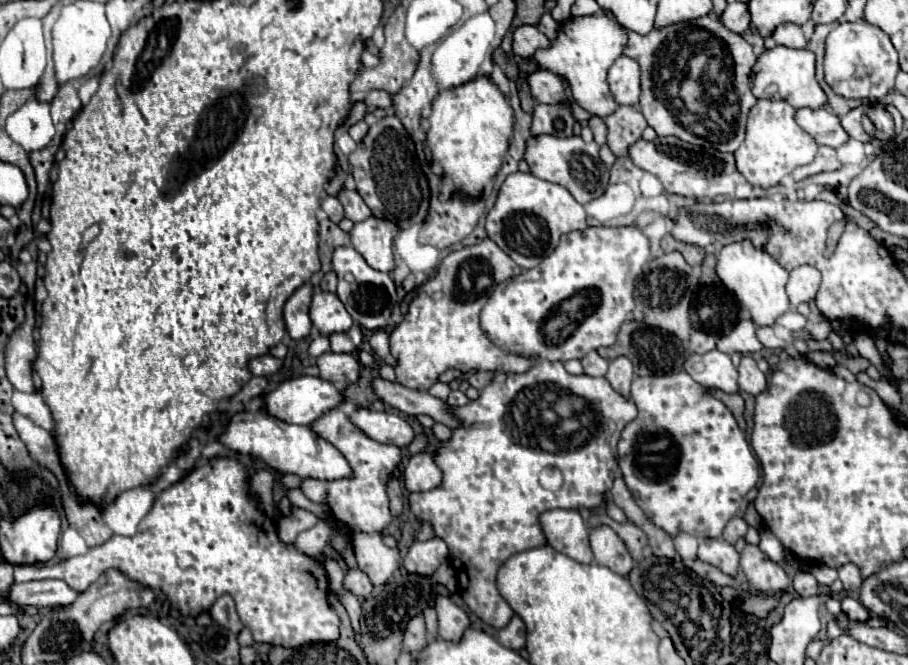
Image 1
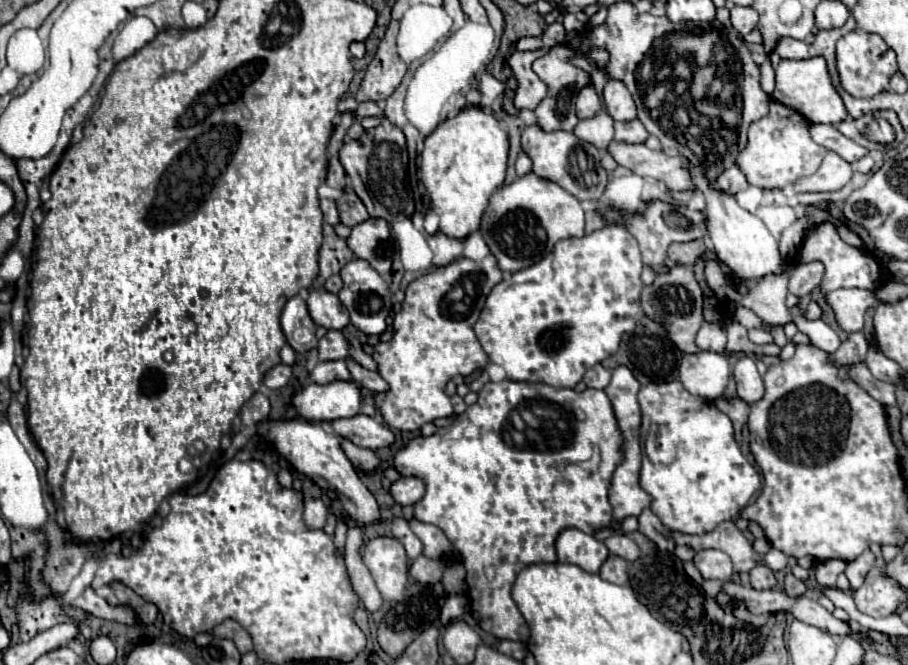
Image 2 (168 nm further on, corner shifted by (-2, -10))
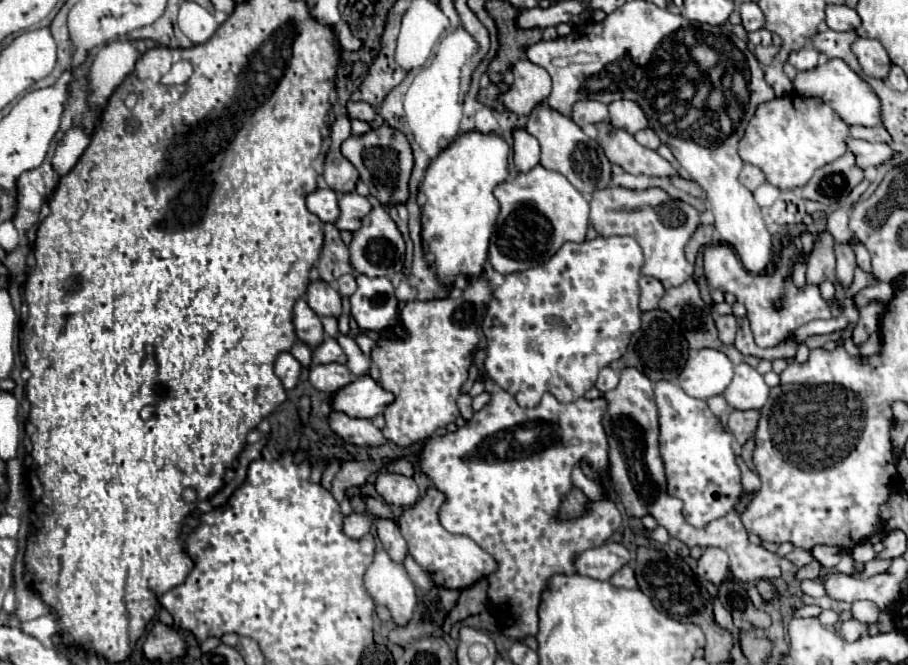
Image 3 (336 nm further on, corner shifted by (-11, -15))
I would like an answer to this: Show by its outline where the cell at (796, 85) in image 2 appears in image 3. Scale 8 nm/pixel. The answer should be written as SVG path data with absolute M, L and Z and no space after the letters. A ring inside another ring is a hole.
M829 59L825 65L819 65L811 71L797 73L793 87L803 97L819 97L827 103L847 125L863 125L863 127L879 127L881 125L881 103L871 85L861 79L843 59Z

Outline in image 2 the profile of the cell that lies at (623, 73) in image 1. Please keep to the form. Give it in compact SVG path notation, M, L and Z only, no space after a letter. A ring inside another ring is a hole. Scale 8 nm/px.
M610 78L606 82L606 86L604 86L602 98L604 98L608 114L614 120L626 122L626 120L634 120L636 118L636 104L634 104L632 94L628 92L628 88L626 88L626 84L622 80Z

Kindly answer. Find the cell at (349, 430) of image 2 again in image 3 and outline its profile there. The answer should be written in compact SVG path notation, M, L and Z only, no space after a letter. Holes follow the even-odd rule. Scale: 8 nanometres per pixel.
M331 411L329 413L329 427L335 435L339 435L343 441L353 443L353 445L383 445L385 437L383 433L369 421L369 419L355 419L349 417L341 411Z

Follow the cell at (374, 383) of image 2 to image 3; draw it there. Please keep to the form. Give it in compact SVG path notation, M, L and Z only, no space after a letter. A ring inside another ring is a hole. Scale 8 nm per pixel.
M343 333L337 335L337 341L339 341L343 353L347 355L347 367L349 367L349 371L355 373L355 375L365 375L365 373L369 373L369 369L371 369L371 359L361 353L361 349L357 347L357 343L355 343L349 335L343 335Z

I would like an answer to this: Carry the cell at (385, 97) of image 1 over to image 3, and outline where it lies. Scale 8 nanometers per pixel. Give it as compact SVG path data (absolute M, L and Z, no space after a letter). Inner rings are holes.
M347 101L347 113L353 119L361 119L361 121L373 121L375 119L375 109L369 103L355 103L355 101Z

